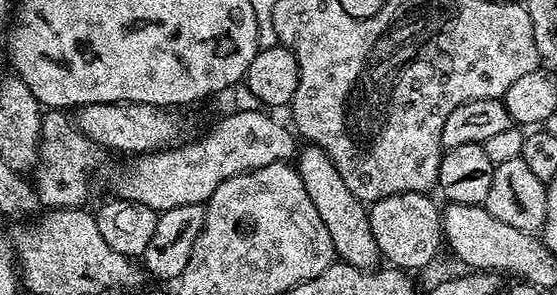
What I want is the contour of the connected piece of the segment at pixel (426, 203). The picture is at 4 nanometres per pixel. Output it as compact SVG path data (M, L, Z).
M404 192L369 203L372 240L376 240L379 255L391 267L405 272L422 270L432 265L438 249L443 249L442 210L430 197L429 193Z

